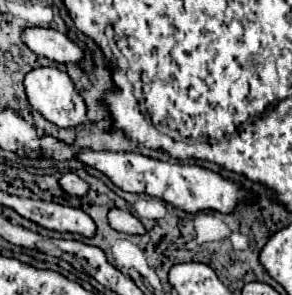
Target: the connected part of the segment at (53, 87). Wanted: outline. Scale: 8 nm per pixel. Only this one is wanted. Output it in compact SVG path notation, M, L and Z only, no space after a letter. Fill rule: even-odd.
M43 66L33 68L25 74L23 86L31 108L37 110L49 122L53 122L55 126L69 128L85 120L85 102L79 96L79 92L73 88L73 82L69 80L69 76L65 76L65 72L61 72L59 68L43 68Z

